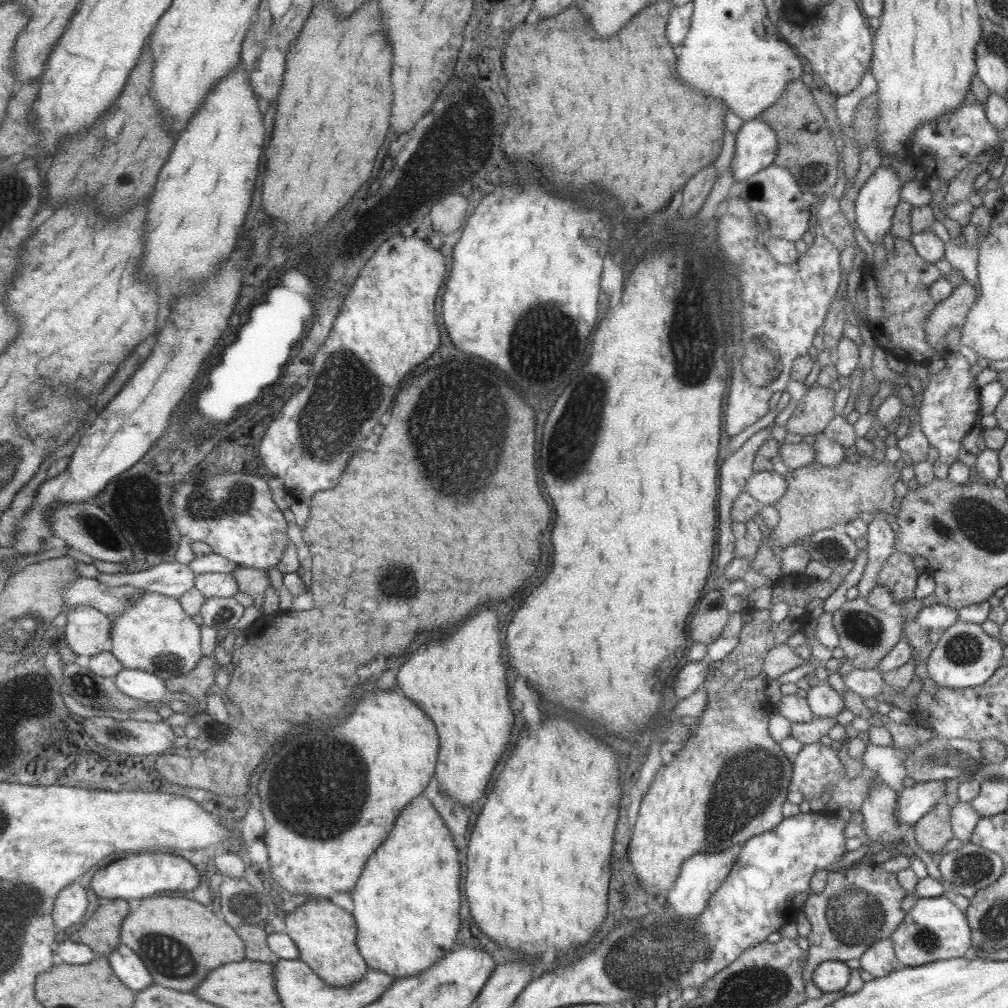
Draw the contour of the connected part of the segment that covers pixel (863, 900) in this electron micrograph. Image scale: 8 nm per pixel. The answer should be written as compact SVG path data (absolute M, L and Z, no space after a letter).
M868 857L853 863L849 868L843 868L843 871L829 872L823 890L819 894L809 893L802 908L807 921L811 924L811 931L806 938L809 944L809 950L805 952L807 962L802 972L803 993L806 998L816 999L825 994L817 989L812 981L812 974L821 962L827 960L844 962L851 958L859 959L865 950L873 946L875 941L890 938L893 930L897 928L902 918L905 918L905 914L909 913L917 899L899 886L895 873L885 872L879 863Z

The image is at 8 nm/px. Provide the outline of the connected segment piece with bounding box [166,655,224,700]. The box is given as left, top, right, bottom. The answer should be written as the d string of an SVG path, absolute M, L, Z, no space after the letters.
M214 655L203 657L191 672L166 679L166 685L171 692L188 692L201 700L210 693L209 688L215 684L215 676L220 675L223 668L224 665L217 662Z

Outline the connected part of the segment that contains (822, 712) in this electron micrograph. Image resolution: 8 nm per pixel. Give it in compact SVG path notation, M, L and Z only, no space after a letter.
M824 681L811 685L805 700L814 719L835 718L844 709L841 694Z

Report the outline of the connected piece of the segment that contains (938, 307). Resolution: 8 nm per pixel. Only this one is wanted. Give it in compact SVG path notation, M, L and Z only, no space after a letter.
M969 282L959 284L951 294L936 302L928 317L922 324L925 342L934 352L944 351L946 342L944 336L950 330L961 326L966 321L966 314L977 302L977 294Z

